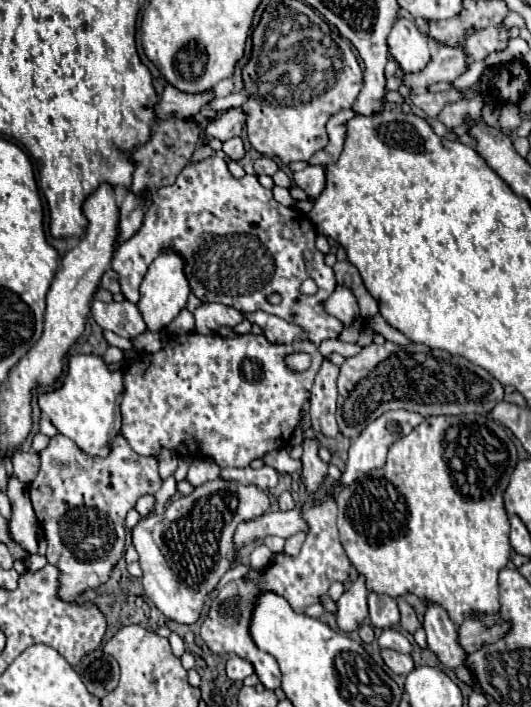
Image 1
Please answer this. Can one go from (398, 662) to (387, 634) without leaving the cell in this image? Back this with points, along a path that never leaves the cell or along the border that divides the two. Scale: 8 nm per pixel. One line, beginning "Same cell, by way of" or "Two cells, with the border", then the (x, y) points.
Two cells, with the border (380, 649), (393, 649), (394, 651), (399, 651), (400, 653), (410, 654)

